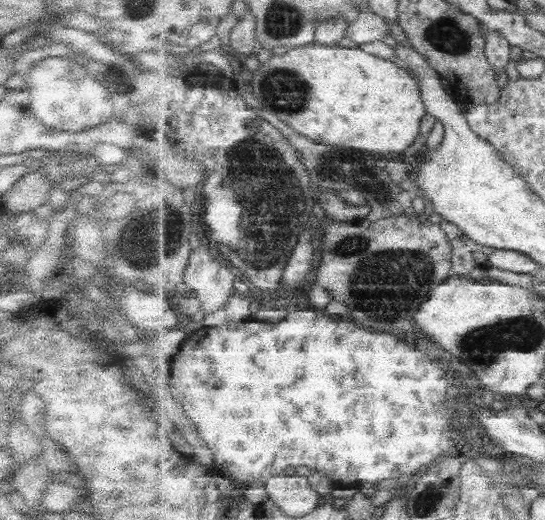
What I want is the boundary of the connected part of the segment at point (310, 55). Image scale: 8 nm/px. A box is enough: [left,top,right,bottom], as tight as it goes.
[251,42,428,156]

